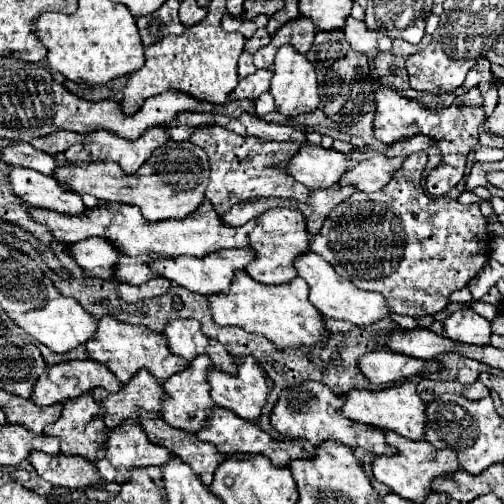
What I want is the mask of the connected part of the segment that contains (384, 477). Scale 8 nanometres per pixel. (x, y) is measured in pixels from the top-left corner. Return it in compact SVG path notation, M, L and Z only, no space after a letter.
M386 430L386 442L390 446L394 446L398 452L394 456L376 456L372 460L372 472L378 482L390 486L390 490L400 494L402 498L422 502L426 498L426 494L432 490L430 484L436 476L446 476L446 474L452 474L458 470L456 454L450 452L450 448L438 450L426 440L408 440L390 430Z

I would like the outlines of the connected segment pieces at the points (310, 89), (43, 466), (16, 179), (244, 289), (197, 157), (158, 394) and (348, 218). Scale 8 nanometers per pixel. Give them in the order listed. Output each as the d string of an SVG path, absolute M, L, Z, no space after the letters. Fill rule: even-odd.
M290 44L278 48L278 52L276 52L274 78L270 84L270 94L274 96L278 112L284 116L290 116L290 118L296 118L298 114L304 114L304 112L314 112L320 104L314 66L296 48L290 48Z
M30 452L28 456L34 470L54 486L64 488L86 488L96 486L108 492L118 492L120 484L106 482L98 476L96 466L90 460L82 460L82 456L46 456L46 452Z
M10 166L6 174L10 178L12 192L24 198L30 206L50 208L52 212L66 216L82 216L82 212L88 210L78 194L60 188L52 176L16 166Z
M242 270L236 274L228 294L210 296L208 300L210 300L214 322L218 326L240 326L252 334L262 334L264 338L274 342L276 348L280 350L294 348L294 346L324 348L330 340L330 332L326 330L326 322L322 314L316 312L314 304L310 304L308 294L310 288L302 278L296 278L288 284L268 286L256 282L254 278L248 276L246 270Z
M168 140L134 174L124 174L114 162L82 162L82 164L66 162L64 166L56 166L54 178L60 182L68 182L68 186L78 194L92 194L108 202L134 204L142 210L142 216L146 220L166 220L166 218L178 220L182 216L190 216L190 212L194 212L194 208L202 204L208 174L210 164L202 148L190 144L188 140L186 142Z
M146 368L136 372L118 392L106 392L104 388L96 388L92 392L98 406L104 410L104 422L108 428L116 428L122 420L138 420L136 408L146 412L160 412L160 398L164 396L162 386Z
M416 152L416 154L410 154L404 164L398 168L398 172L392 176L392 180L378 192L374 194L366 194L366 192L354 192L348 200L344 200L342 204L338 204L330 216L326 218L322 230L310 240L310 250L320 254L322 258L326 258L326 262L332 264L332 268L340 274L340 276L346 276L346 280L350 280L352 284L356 284L360 290L370 290L370 292L380 292L386 300L388 300L388 306L392 312L396 314L406 314L406 316L414 316L414 318L420 318L420 316L426 316L426 314L436 314L440 312L446 304L448 304L448 296L454 292L454 290L460 290L464 288L480 270L482 266L488 262L490 258L490 234L488 234L488 220L486 216L480 212L480 206L478 204L470 204L470 206L464 206L460 204L458 200L452 200L452 198L434 198L430 196L424 188L422 188L422 172L424 172L424 166L426 166L426 152Z

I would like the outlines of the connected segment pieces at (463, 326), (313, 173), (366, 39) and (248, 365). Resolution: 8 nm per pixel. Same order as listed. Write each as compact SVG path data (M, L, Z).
M474 310L450 314L444 322L444 336L462 344L490 344L490 322Z
M304 144L300 146L300 152L294 156L286 172L310 190L316 190L336 186L348 166L350 162L344 152L322 148L318 144Z
M352 16L346 18L346 28L342 28L348 44L362 54L368 54L370 50L376 50L378 46L378 34L370 28L366 28L366 24L362 20L356 20Z
M254 356L236 358L236 368L236 374L224 374L216 368L210 368L210 396L216 406L228 408L246 420L256 420L270 392L266 374L256 364Z

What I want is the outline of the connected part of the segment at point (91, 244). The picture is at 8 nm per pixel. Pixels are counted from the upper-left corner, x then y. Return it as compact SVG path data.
M98 238L76 242L70 246L70 252L76 258L78 266L82 266L88 274L104 280L114 278L114 264L122 256L122 252L118 252L118 248L110 244L110 240Z

